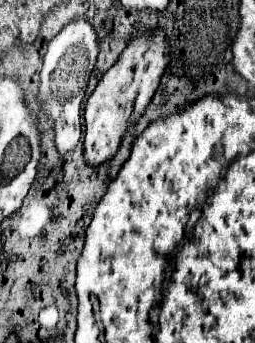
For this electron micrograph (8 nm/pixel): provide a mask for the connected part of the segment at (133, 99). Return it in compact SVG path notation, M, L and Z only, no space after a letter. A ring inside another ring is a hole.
M159 29L147 39L135 37L129 43L129 47L123 51L121 59L101 77L85 109L83 159L89 167L103 165L105 161L115 157L115 153L121 149L121 141L125 133L131 131L135 123L139 123L147 105L151 103L167 63L169 63L169 43L165 31Z

